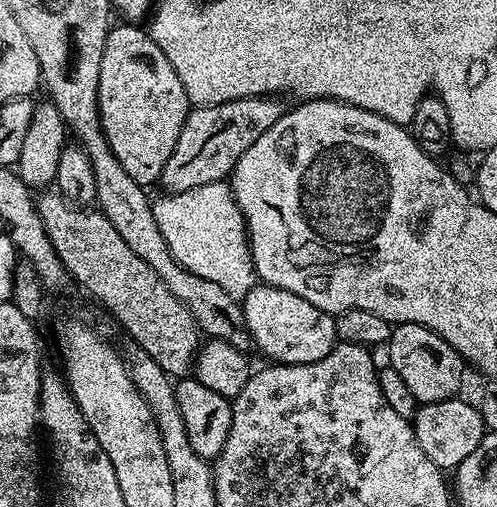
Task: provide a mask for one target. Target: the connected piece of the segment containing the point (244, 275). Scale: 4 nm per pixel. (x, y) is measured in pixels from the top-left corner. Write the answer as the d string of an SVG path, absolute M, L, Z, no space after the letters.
M228 182L199 185L199 189L187 189L162 194L162 199L152 200L155 221L167 249L195 277L215 281L237 300L245 295L258 282L257 272L253 270L253 255L249 252L249 235L245 232L245 218L233 196Z

